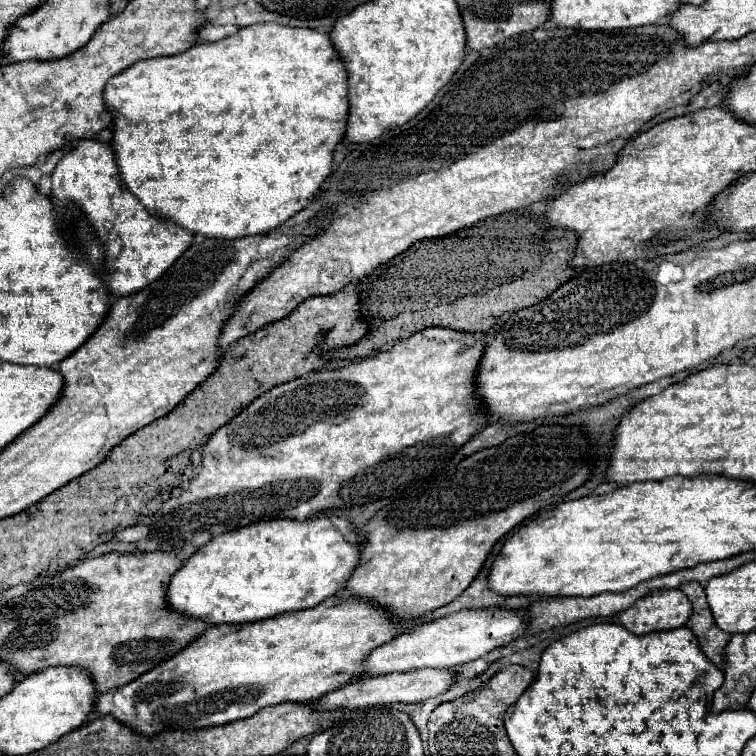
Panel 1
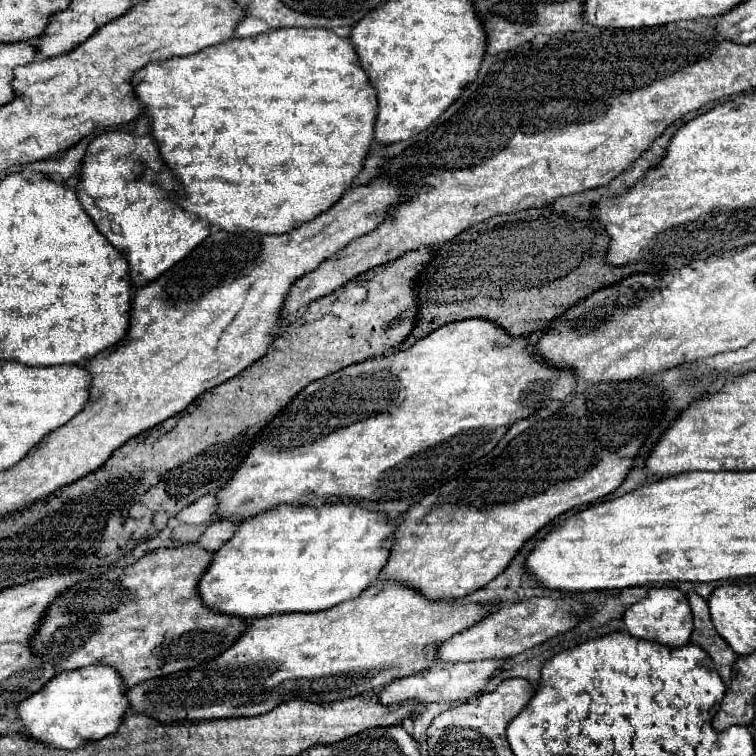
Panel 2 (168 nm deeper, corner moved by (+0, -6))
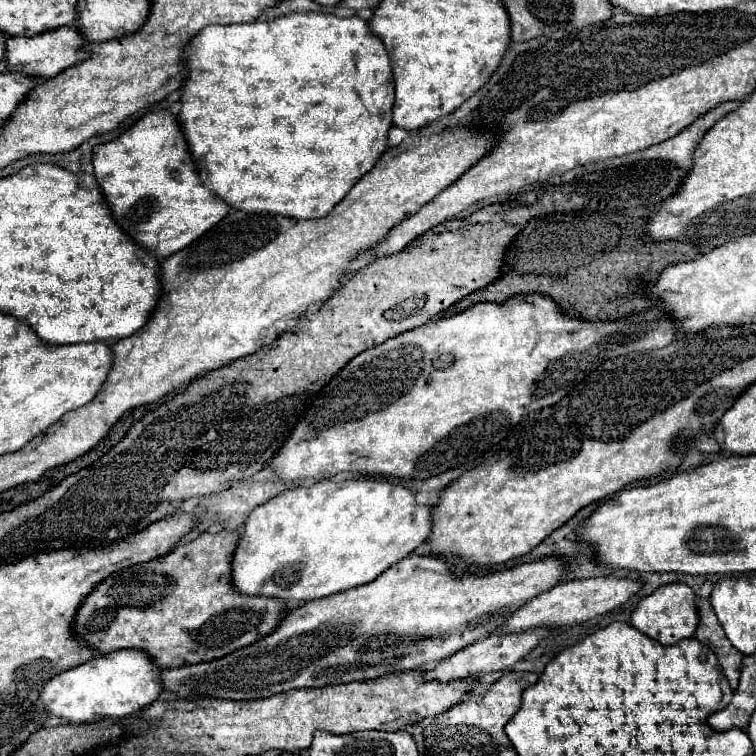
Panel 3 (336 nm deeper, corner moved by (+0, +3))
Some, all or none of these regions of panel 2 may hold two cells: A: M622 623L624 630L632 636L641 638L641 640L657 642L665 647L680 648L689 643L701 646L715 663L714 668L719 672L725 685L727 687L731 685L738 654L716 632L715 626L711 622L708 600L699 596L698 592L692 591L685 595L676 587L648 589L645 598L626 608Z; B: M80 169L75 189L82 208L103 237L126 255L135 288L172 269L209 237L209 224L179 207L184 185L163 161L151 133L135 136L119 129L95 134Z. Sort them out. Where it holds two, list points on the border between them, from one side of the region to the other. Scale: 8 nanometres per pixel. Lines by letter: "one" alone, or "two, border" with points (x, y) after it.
A: two, border (687, 595), (693, 621), (693, 629), (689, 638), (690, 642)
B: one

